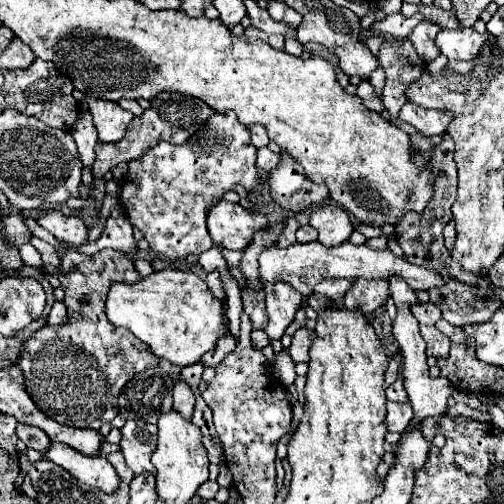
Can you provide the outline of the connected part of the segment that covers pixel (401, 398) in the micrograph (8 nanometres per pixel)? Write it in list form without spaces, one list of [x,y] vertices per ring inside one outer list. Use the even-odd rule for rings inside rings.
[[[401,377],[391,387],[387,387],[387,399],[395,401],[395,403],[405,403],[407,401],[407,393],[403,389],[403,379]]]

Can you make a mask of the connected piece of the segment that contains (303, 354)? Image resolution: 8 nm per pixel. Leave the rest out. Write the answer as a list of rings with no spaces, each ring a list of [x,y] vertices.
[[[303,327],[303,329],[299,329],[295,335],[293,335],[293,343],[291,343],[291,347],[287,349],[287,353],[293,357],[293,361],[295,363],[299,363],[299,361],[309,361],[309,347],[311,347],[311,331],[307,329],[307,327]]]

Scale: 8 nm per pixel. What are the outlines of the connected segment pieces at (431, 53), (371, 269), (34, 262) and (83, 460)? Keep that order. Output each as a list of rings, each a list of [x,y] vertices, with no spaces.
[[[421,21],[421,25],[417,25],[417,29],[413,29],[413,33],[409,35],[417,53],[421,53],[421,57],[425,57],[425,61],[433,61],[439,55],[439,49],[435,45],[435,37],[439,31],[441,31],[439,25],[435,25],[431,21]]]
[[[317,241],[313,243],[293,243],[285,249],[271,245],[267,249],[263,249],[263,253],[259,255],[259,275],[261,279],[265,279],[267,283],[289,283],[297,293],[301,293],[303,297],[311,295],[315,285],[321,283],[323,279],[391,279],[391,277],[401,277],[407,281],[407,285],[411,289],[423,289],[429,291],[433,287],[441,287],[443,285],[443,277],[431,269],[413,265],[409,261],[405,261],[403,257],[397,257],[393,251],[383,249],[383,251],[375,251],[367,245],[353,245],[351,241],[345,241],[337,247],[325,247]]]
[[[31,243],[23,245],[23,247],[19,249],[19,253],[21,253],[21,259],[25,261],[25,265],[29,265],[29,267],[41,267],[41,265],[43,265],[39,251],[37,251]]]
[[[51,443],[49,449],[43,453],[43,457],[69,471],[81,483],[99,487],[105,493],[117,491],[119,477],[115,473],[115,467],[103,457],[81,457],[81,453],[69,449],[69,445],[57,445],[57,443]]]

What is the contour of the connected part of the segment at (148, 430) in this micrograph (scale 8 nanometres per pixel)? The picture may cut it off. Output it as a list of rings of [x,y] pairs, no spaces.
[[[127,421],[121,429],[121,453],[133,473],[153,473],[151,455],[157,447],[157,425],[145,421]]]

